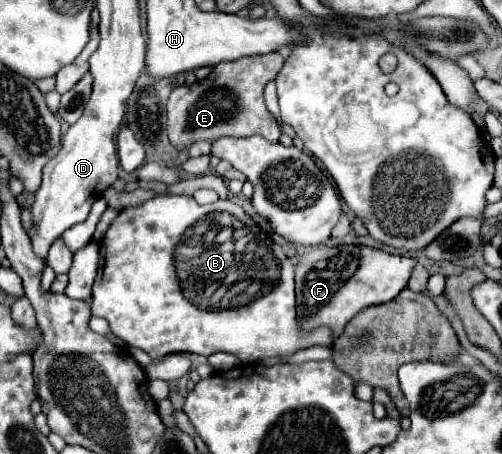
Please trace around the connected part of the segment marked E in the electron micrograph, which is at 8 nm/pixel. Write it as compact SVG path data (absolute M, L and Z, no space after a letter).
M280 53L242 57L230 63L218 63L204 81L196 81L190 87L176 87L166 105L170 143L176 149L184 149L200 139L216 141L224 135L250 137L256 133L276 143L280 137L280 125L264 105L264 87L278 75L282 65L284 59Z

